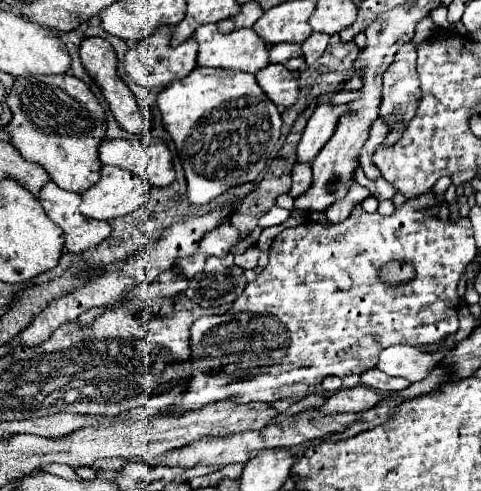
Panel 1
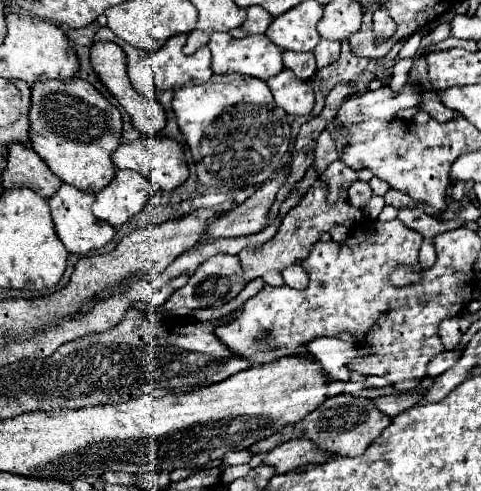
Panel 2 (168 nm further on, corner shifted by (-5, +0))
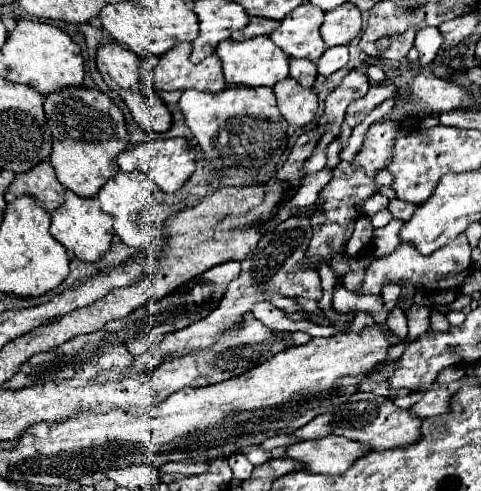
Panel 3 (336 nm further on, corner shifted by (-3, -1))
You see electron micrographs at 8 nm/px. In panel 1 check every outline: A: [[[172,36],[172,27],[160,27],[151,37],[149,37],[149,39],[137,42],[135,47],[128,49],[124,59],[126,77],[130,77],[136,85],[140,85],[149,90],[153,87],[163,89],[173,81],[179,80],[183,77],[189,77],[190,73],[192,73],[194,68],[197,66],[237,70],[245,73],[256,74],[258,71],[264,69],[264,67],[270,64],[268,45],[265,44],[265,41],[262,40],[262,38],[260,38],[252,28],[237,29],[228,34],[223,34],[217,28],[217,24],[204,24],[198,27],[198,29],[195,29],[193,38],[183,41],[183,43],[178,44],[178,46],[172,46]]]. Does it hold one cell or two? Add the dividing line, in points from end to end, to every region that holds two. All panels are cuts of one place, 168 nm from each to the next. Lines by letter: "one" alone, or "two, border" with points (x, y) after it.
A: two, border (193, 37), (198, 45), (196, 54), (197, 65)

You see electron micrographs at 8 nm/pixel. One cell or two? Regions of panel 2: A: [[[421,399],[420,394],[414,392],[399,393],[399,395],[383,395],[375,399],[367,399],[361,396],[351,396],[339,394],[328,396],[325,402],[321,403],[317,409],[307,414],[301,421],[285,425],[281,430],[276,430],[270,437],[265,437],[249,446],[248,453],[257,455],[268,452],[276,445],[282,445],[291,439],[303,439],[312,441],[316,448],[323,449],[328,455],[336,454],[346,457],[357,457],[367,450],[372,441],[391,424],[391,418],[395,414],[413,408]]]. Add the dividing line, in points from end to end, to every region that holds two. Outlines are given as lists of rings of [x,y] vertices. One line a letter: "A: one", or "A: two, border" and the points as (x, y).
A: two, border (372, 400), (371, 402), (390, 418)

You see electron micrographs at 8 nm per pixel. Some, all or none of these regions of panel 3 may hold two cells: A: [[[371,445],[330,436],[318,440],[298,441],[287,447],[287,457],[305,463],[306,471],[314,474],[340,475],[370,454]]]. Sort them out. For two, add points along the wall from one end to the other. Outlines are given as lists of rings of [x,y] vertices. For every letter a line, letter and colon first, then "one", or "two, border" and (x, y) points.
A: one

